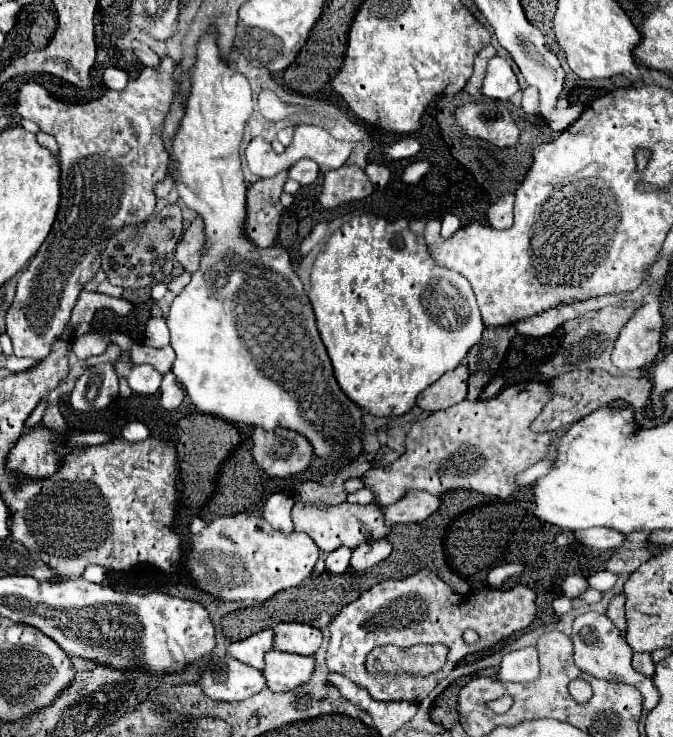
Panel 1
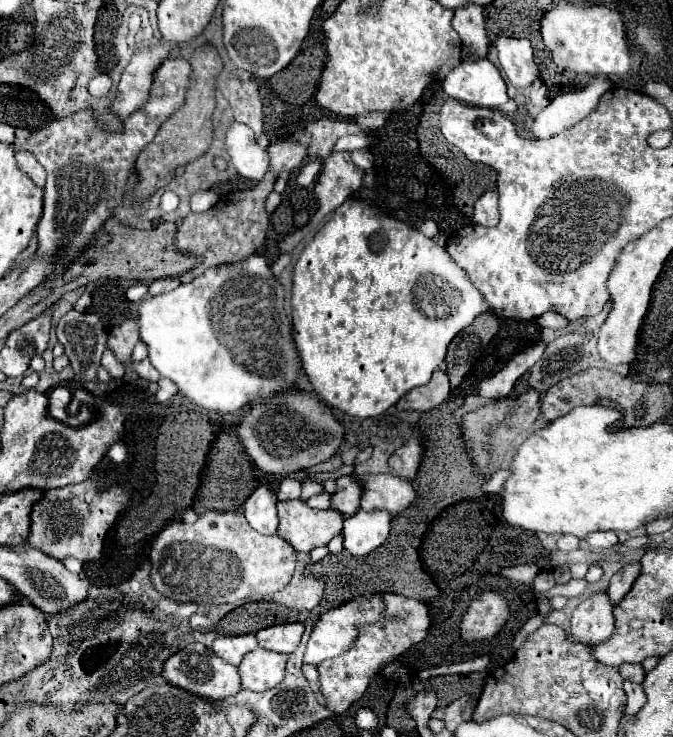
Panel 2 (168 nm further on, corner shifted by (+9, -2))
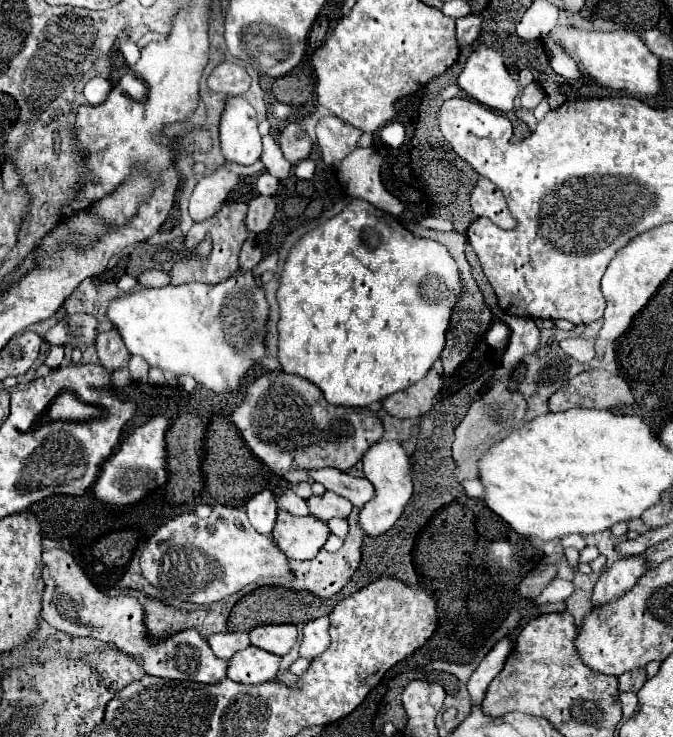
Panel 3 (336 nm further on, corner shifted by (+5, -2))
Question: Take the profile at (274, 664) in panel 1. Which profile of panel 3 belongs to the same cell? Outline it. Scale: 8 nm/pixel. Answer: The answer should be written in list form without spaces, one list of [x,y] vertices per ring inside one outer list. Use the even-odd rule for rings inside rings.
[[[248,646],[230,660],[228,678],[238,684],[264,684],[276,678],[280,662],[280,656],[274,656],[256,646]]]

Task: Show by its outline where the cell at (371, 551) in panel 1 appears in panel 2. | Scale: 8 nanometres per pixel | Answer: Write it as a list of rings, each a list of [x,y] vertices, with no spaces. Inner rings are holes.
[[[358,510],[344,520],[344,548],[354,556],[366,556],[376,550],[390,532],[392,514],[388,510]]]

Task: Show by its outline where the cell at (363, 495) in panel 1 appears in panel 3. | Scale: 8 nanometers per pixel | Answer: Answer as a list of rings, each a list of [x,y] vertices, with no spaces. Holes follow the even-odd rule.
[[[286,490],[278,498],[278,508],[284,508],[284,510],[288,510],[292,514],[298,514],[298,516],[308,516],[310,514],[306,500],[302,500],[300,496],[296,496],[292,490]]]

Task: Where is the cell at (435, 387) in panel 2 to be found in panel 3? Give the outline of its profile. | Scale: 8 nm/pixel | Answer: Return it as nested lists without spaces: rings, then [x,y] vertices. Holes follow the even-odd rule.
[[[430,370],[426,378],[422,378],[420,382],[382,400],[382,406],[388,414],[396,418],[424,416],[434,406],[434,398],[440,394],[442,388],[444,388],[442,376],[436,370]]]

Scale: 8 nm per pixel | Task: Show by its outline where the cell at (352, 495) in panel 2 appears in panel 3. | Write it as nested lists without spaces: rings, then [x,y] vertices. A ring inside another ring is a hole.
[[[326,492],[322,496],[310,496],[308,498],[308,508],[310,514],[328,522],[330,518],[348,518],[348,514],[352,512],[352,504],[350,500],[338,496],[336,492]]]

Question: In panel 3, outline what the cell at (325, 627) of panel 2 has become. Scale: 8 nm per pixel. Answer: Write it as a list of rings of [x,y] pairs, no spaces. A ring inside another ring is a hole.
[[[328,616],[324,618],[316,618],[312,622],[306,624],[304,628],[304,640],[300,646],[300,656],[314,660],[316,656],[320,656],[328,646],[330,646],[330,634],[328,634]]]

